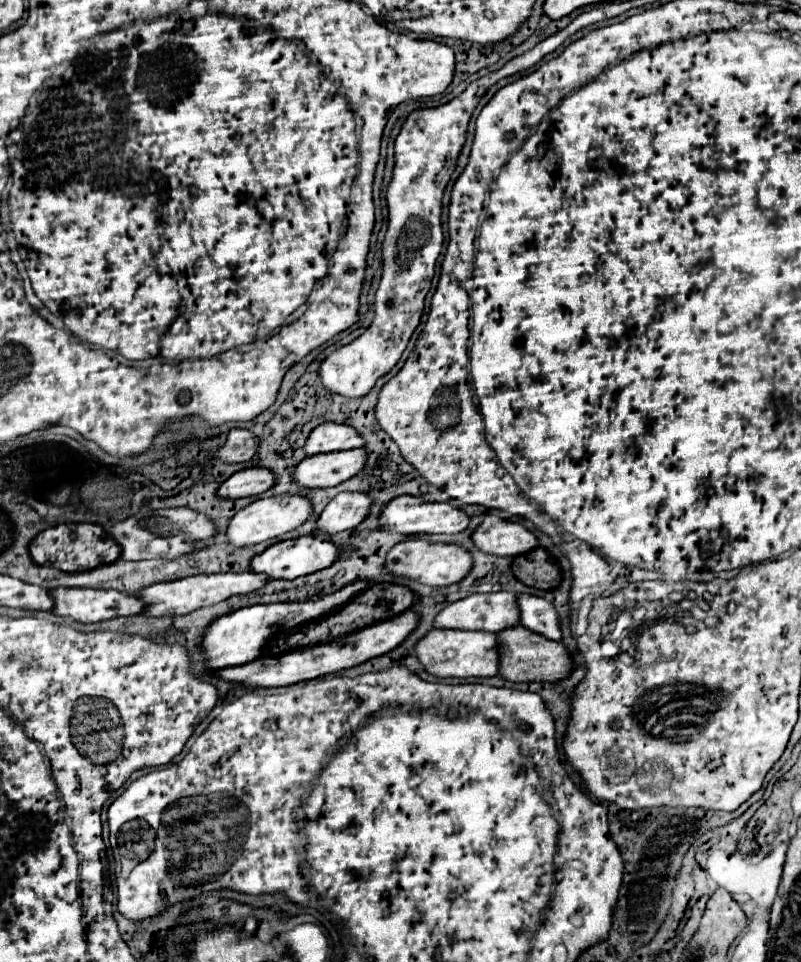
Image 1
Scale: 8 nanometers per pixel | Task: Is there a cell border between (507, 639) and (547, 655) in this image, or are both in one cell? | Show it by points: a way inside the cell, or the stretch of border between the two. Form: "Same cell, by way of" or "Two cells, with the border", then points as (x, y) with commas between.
Same cell, by way of (545, 653)

